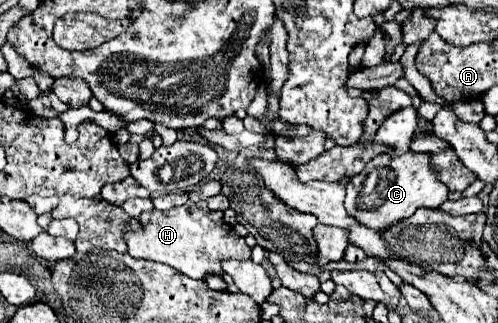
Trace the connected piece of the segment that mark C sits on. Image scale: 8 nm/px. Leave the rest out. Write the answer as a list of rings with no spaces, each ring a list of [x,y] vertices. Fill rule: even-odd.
[[[409,150],[397,158],[391,154],[379,154],[369,160],[365,168],[349,180],[345,208],[363,226],[383,230],[409,218],[417,208],[439,208],[443,202],[447,202],[447,196],[449,188],[439,180],[439,174],[431,164],[431,154]]]

